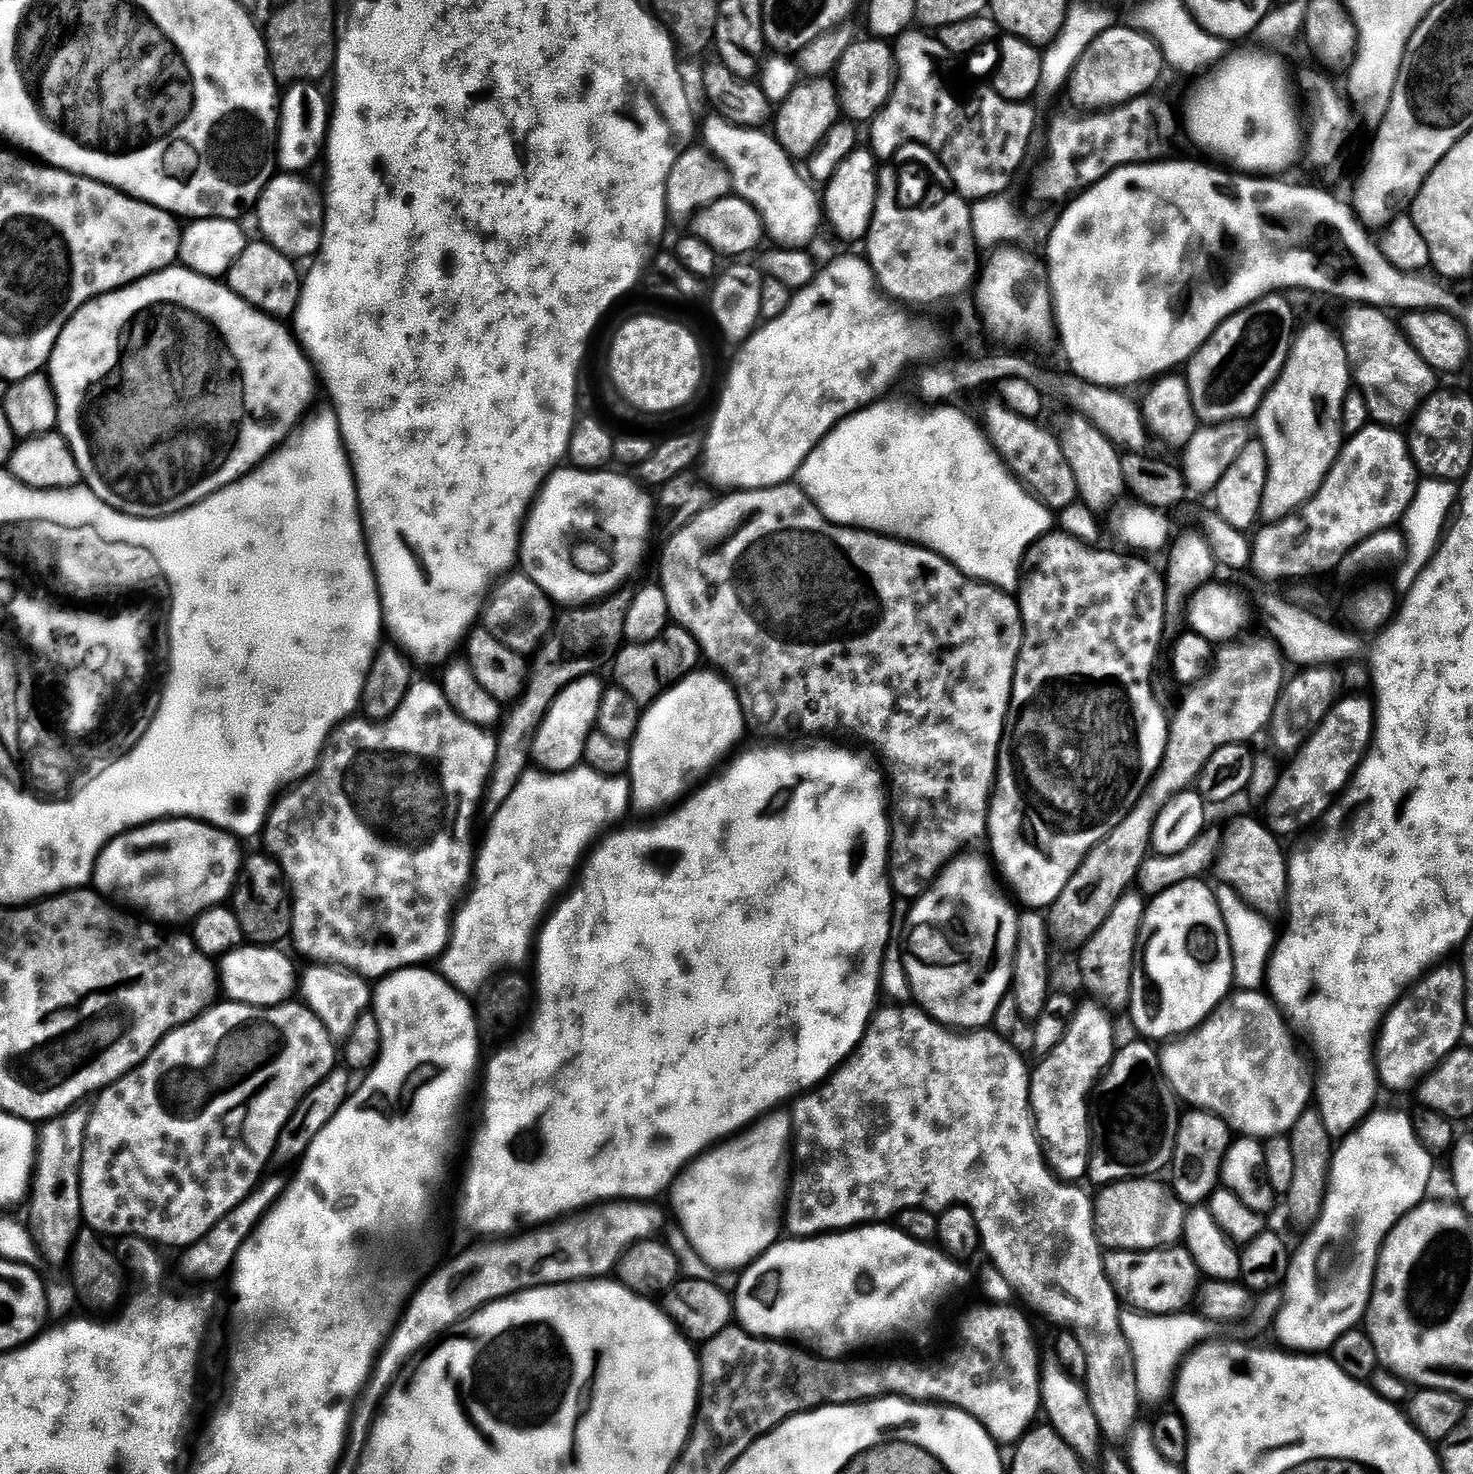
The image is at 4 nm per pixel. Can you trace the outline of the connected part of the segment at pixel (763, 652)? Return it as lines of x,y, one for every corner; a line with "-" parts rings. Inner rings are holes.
795,483
779,484
773,488
750,488
747,490
736,490
725,500
717,499
715,502
704,508
694,517
686,527
677,532
671,533
667,537
668,545
664,548
664,553
660,556
660,577
658,583
664,589
666,602
668,603
669,617
679,627
687,630
698,642
700,655
705,661
708,660
713,669
719,672
733,688
736,689
736,696
740,699
740,705
744,711
744,722
749,729
761,732
764,736
796,736
799,732
805,732
808,736
816,736
819,732
836,732
840,727
846,731
853,732
856,736
861,736
864,740
869,740
874,747
880,751
880,756
884,759
884,768
892,775
892,780
896,783
896,789
890,792
890,847
888,850
888,878
892,881
893,893
899,899
915,902
926,889
940,877
940,873
952,860
961,855
966,844
972,843
980,836
983,837
988,831
988,804
992,801
992,789
996,787
996,764
1000,760
1000,743
1004,737
1004,719
1008,716
1008,707
1012,697
1012,683
1014,682
1014,670
1016,669
1016,659
1022,650
1024,641
1024,623
1020,613
1020,605
1009,593
1002,588
996,588
992,584
982,584
975,580
970,580
966,574
962,574
953,564
928,548
922,548
918,544
910,544
890,536
881,536
879,532
865,532
859,528
844,528
840,524
832,524
814,506
814,502

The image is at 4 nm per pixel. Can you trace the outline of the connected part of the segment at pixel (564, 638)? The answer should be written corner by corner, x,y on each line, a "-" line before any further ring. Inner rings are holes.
616,594
610,602
597,602
591,606
572,606
559,613
554,627
542,647
535,653
530,664
528,684
524,688
524,695
519,701
511,705
512,712
503,717
502,727
496,736
496,757
492,767
492,776
488,779
488,787
482,801
483,811
494,814
510,794
514,794
514,786
522,778
524,772
529,771
532,764
532,747
534,738
558,694
566,690
583,676
599,673
600,667
611,665
616,659
616,653
625,643
624,615
628,609
623,595

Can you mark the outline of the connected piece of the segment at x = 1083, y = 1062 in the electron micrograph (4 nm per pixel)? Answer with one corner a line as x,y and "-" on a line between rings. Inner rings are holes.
1087,1003
1077,1007
1062,1042
1058,1042
1058,1046
1054,1046
1054,1050
1041,1059
1044,1061
1030,1072
1036,1134
1040,1137
1048,1167
1065,1182
1080,1182
1088,1175
1094,1135
1094,1127
1088,1121
1088,1095
1099,1085
1100,1077
1112,1065
1112,1058
1118,1051
1116,1032
1112,1029
1113,1017
1099,1003

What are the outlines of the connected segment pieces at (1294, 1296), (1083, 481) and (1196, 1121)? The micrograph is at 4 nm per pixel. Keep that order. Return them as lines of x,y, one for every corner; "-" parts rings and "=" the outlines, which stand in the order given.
1373,1111
1372,1115
1355,1128
1353,1132
1349,1132
1343,1137
1344,1144
1335,1149
1332,1154
1332,1171
1328,1178
1328,1196
1324,1199
1324,1210
1320,1215
1320,1219
1312,1225
1308,1236
1300,1244
1300,1249
1291,1253
1291,1264
1288,1267
1288,1274
1282,1285
1284,1296
1284,1304
1281,1306
1280,1312
1274,1321
1274,1331
1276,1336
1281,1340
1285,1349
1291,1350
1296,1354
1320,1354
1325,1350
1331,1349
1334,1344
1347,1332
1355,1329
1357,1325
1364,1319
1364,1314
1368,1310
1368,1303
1372,1297
1372,1283
1376,1277
1376,1264
1380,1261
1380,1247
1384,1245
1384,1239
1390,1234
1390,1230
1396,1225
1397,1220
1406,1215
1410,1210
1414,1210
1419,1204
1425,1203
1428,1192
1428,1183
1432,1180
1432,1164
1434,1157
1429,1154
1422,1146
1422,1142
1416,1136
1415,1130
1412,1128
1412,1116
1404,1112
1380,1112
=
1075,418
1064,428
1064,433
1059,433
1058,439
1062,446
1062,454
1064,461
1070,466
1070,470
1074,470
1074,482
1078,489
1078,496
1083,504
1092,512
1103,514
1108,512
1123,496
1126,496
1124,487
1124,479
1122,478
1122,462
1120,461
1122,452
1115,444
1109,440
1106,434
1102,434
1102,430
1098,430
1086,418
=
1188,1110
1183,1113
1170,1165
1170,1187
1186,1206
1203,1205
1221,1187
1224,1159
1233,1139
1234,1133
1227,1122
1212,1112

